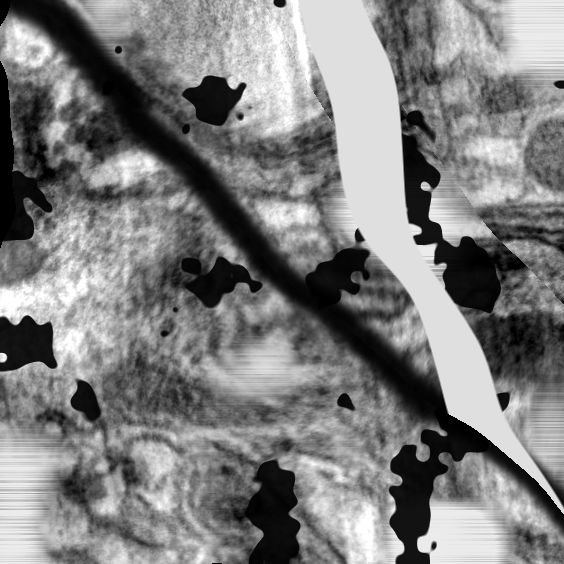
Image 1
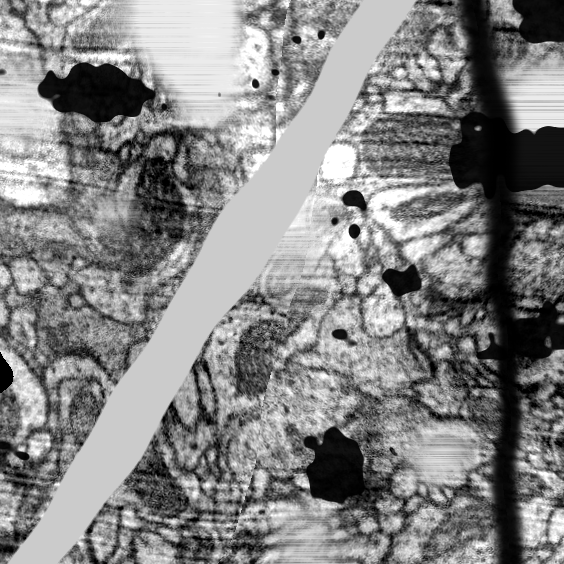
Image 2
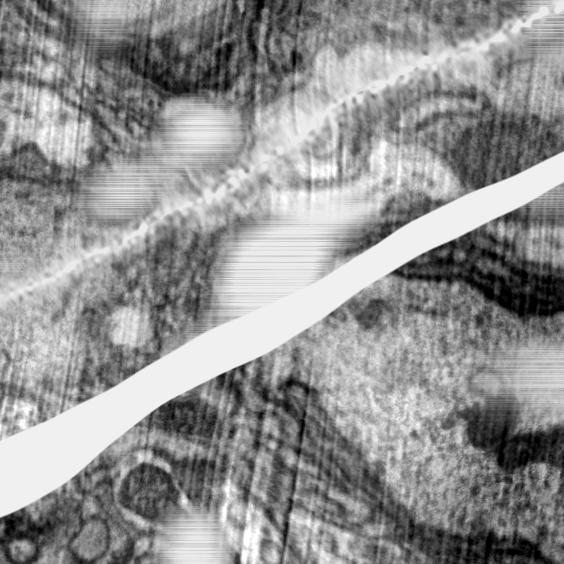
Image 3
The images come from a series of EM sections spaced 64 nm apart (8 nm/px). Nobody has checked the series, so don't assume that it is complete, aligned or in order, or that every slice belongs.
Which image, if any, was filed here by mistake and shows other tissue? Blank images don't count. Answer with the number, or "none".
2

